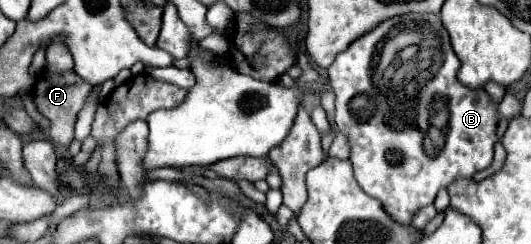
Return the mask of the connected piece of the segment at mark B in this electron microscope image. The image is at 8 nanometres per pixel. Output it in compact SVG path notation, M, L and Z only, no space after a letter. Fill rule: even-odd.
M395 16L379 24L373 32L367 32L357 42L353 42L345 52L341 52L335 62L329 66L329 84L335 92L335 124L349 138L351 144L351 164L359 186L377 200L383 202L383 208L393 216L393 220L401 224L411 224L411 218L423 206L433 204L437 192L447 188L457 178L473 178L475 172L485 170L493 162L493 146L499 140L497 124L499 110L491 96L483 90L471 90L457 80L457 72L461 62L449 44L447 30L443 28L439 16ZM391 38L405 38L405 48L391 58L391 62L383 62L379 54L383 46ZM423 66L441 66L439 72L423 84ZM437 98L445 98L449 104L449 122L443 146L435 148L429 140L429 118L431 118L431 102Z

